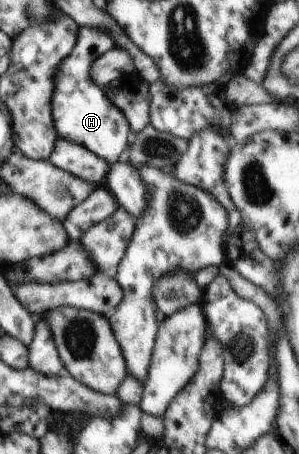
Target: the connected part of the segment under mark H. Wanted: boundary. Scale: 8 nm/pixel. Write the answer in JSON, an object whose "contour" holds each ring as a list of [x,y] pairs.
{"contour":[[[79,26],[77,44],[64,58],[55,75],[55,88],[51,97],[51,112],[60,138],[83,145],[109,164],[123,160],[129,145],[131,126],[127,117],[108,99],[103,89],[90,77],[92,62],[108,50],[118,47],[108,32],[98,28]]]}

